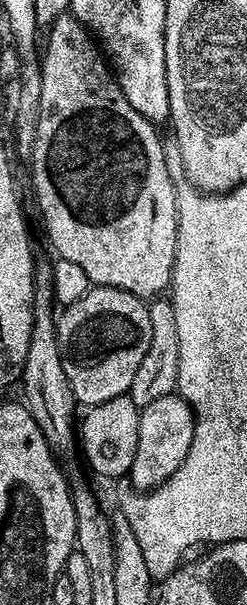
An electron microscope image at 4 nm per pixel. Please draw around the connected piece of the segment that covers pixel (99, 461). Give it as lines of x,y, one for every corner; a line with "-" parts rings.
128,393
119,397
111,397
111,401
103,401
99,405
88,408
84,412
85,420
79,423
79,451
85,454
89,467
97,475
105,479
117,479
128,476
131,469
131,461
135,461
135,445
139,445
139,417
141,408
135,405
135,401

